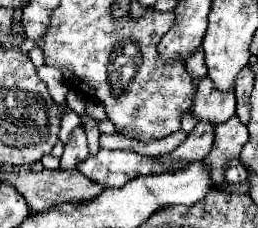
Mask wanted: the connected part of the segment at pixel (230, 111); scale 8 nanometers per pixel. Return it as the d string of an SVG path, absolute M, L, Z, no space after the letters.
M204 77L196 89L192 113L200 121L210 121L212 125L224 123L236 115L236 97L234 91L214 89L210 77Z

